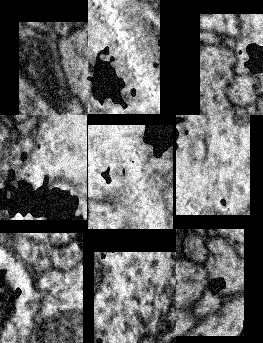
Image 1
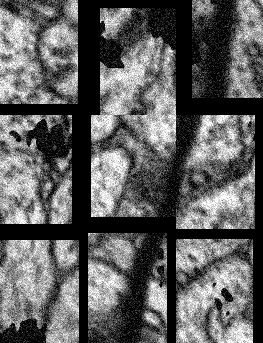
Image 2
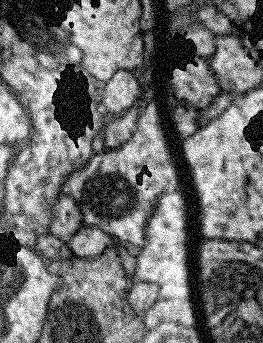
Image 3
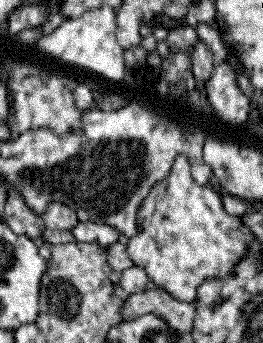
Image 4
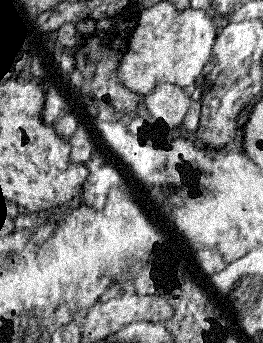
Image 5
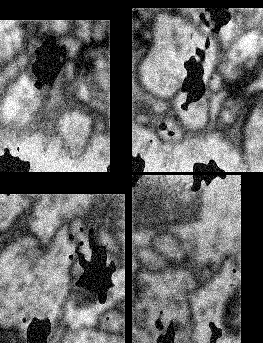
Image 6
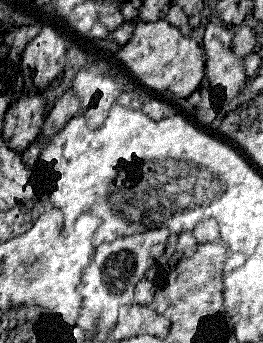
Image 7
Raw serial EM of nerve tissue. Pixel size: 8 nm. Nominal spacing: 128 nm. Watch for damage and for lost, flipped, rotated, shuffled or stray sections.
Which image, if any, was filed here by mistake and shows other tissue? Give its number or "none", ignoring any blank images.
2

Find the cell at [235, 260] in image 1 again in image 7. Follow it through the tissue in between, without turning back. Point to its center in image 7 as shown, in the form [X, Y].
[42, 60]

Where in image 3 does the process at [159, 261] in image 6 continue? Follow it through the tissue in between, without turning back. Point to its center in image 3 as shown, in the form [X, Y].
[49, 246]

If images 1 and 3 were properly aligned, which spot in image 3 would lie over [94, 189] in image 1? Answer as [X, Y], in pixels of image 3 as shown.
[123, 55]

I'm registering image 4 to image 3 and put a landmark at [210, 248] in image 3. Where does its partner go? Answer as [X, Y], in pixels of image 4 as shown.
[243, 214]

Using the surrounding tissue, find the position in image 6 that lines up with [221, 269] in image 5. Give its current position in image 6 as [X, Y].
[214, 267]

